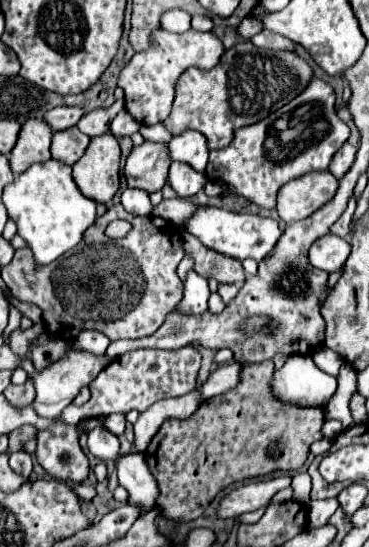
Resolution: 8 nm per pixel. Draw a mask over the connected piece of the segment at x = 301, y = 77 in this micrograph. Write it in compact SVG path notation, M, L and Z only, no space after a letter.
M249 40L237 42L231 50L227 50L221 56L221 62L215 68L201 70L201 68L191 66L181 74L181 80L177 82L177 96L175 96L175 102L173 102L171 116L167 120L163 120L163 124L171 134L181 134L185 130L201 132L207 138L209 150L227 148L231 144L237 128L251 126L251 124L267 118L269 114L277 112L285 104L289 104L295 96L299 96L309 86L313 76L315 76L313 68L307 64L305 58L301 58L295 52L257 48Z

